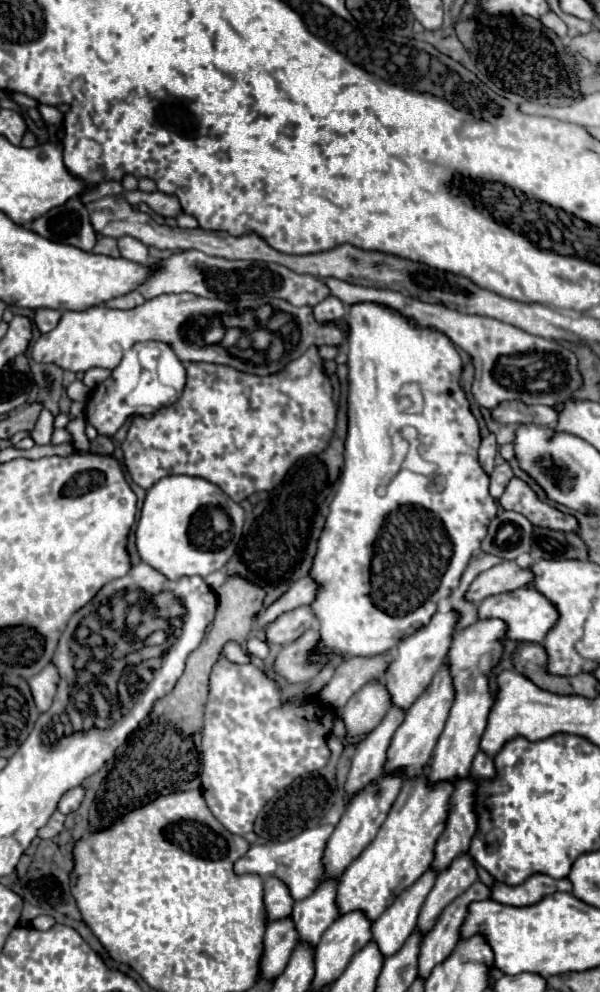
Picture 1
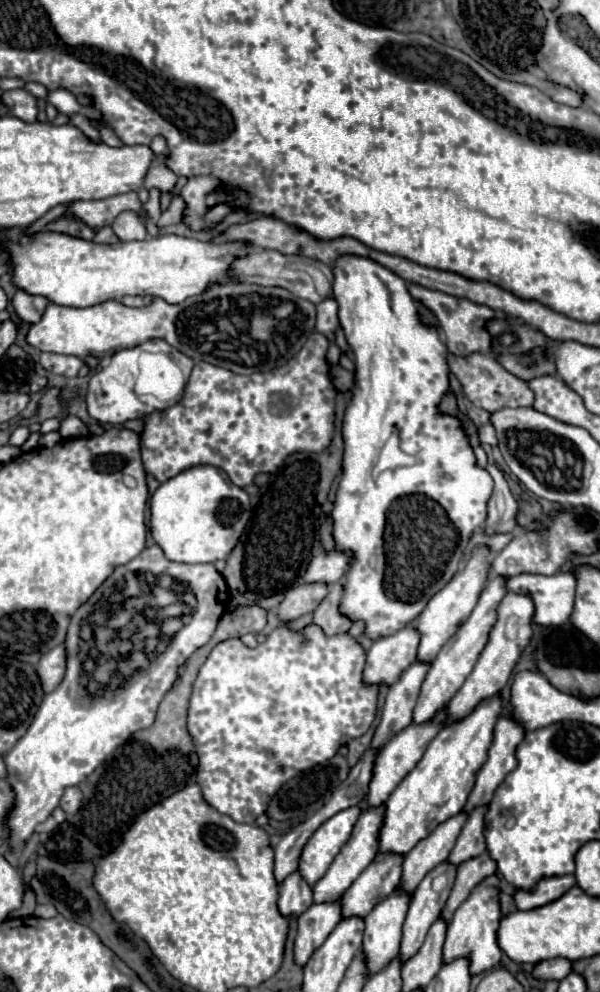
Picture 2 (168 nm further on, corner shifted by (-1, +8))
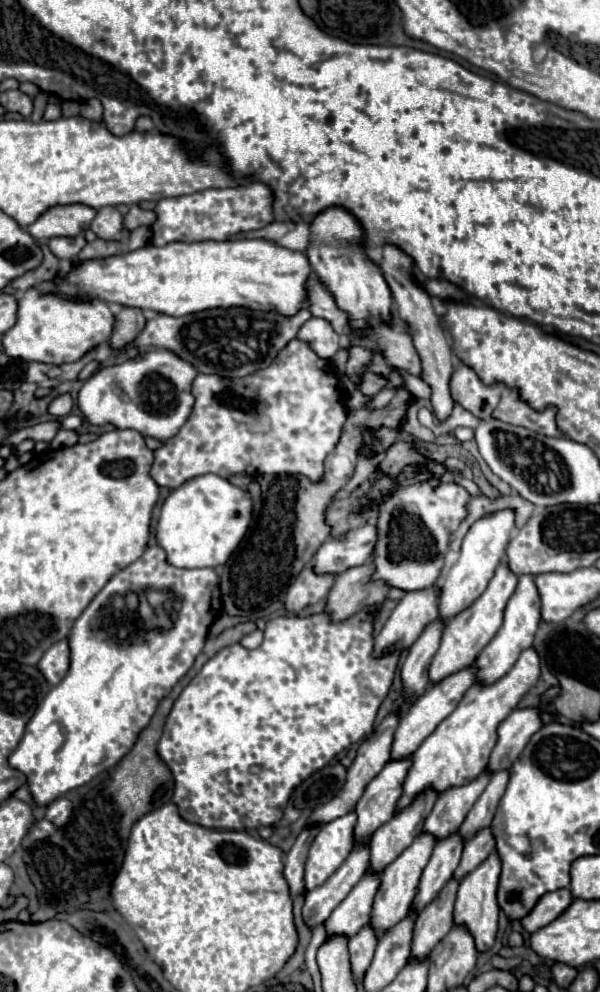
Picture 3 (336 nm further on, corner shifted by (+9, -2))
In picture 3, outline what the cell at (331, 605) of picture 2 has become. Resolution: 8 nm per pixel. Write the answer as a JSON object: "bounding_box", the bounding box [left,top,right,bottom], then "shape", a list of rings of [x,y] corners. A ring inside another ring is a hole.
{"bounding_box":[323,564,387,622],"shape":[[[371,564],[357,566],[345,570],[335,578],[331,592],[327,594],[323,612],[333,622],[345,622],[353,614],[361,612],[365,606],[381,602],[387,594],[387,586],[383,582],[369,582],[373,572]]]}

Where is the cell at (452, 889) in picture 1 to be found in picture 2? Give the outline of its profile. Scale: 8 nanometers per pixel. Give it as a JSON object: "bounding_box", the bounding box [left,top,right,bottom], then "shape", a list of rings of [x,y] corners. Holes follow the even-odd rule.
{"bounding_box":[449,806,487,866],"shape":[[[477,806],[471,812],[467,824],[463,826],[457,844],[449,854],[451,862],[455,862],[457,866],[467,858],[475,858],[475,854],[481,854],[485,850],[485,834],[483,834],[485,814],[487,814],[487,806]]]}

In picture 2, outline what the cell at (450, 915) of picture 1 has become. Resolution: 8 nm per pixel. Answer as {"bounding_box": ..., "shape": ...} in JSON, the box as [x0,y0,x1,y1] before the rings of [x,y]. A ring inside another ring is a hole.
{"bounding_box":[443,850,497,922],"shape":[[[485,850],[483,854],[475,856],[475,858],[469,858],[465,862],[459,864],[459,870],[457,870],[457,880],[455,880],[455,886],[451,890],[451,896],[445,904],[445,910],[443,910],[443,918],[447,918],[447,922],[451,922],[453,918],[453,912],[459,908],[459,904],[467,898],[467,894],[485,878],[485,876],[491,876],[493,872],[497,870],[497,862],[489,856],[489,852]]]}

